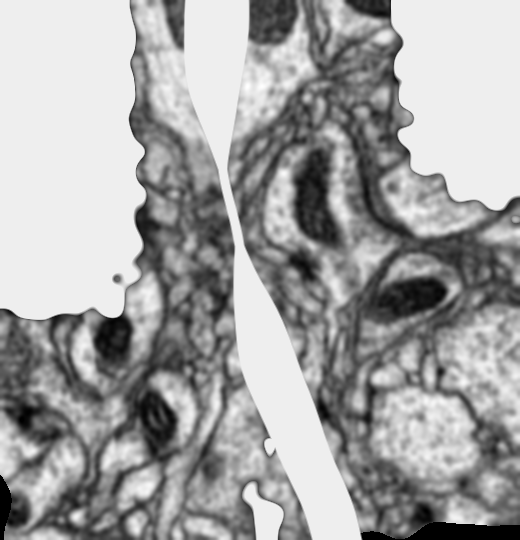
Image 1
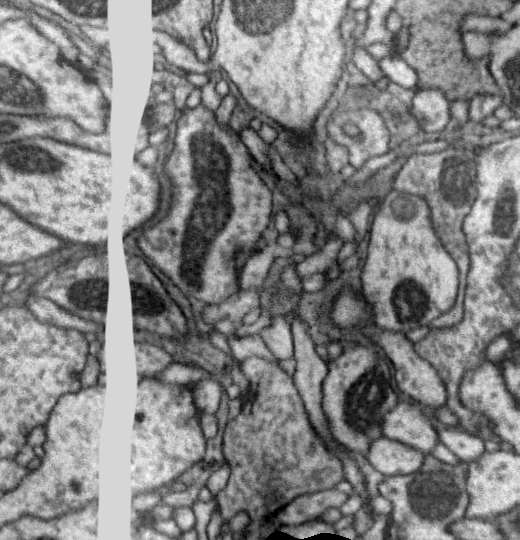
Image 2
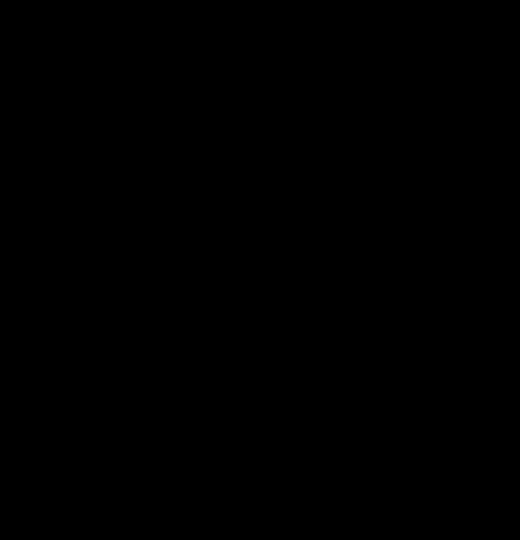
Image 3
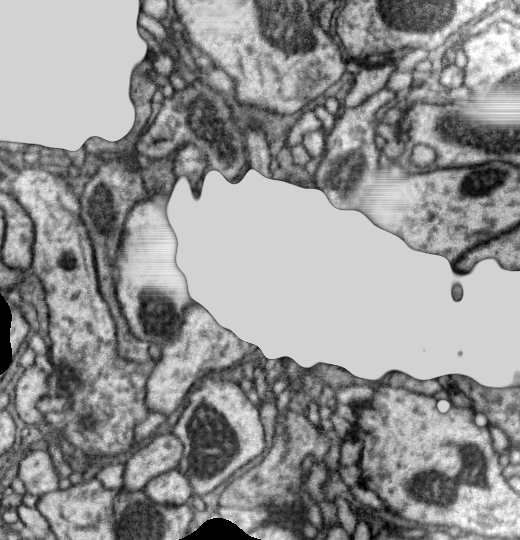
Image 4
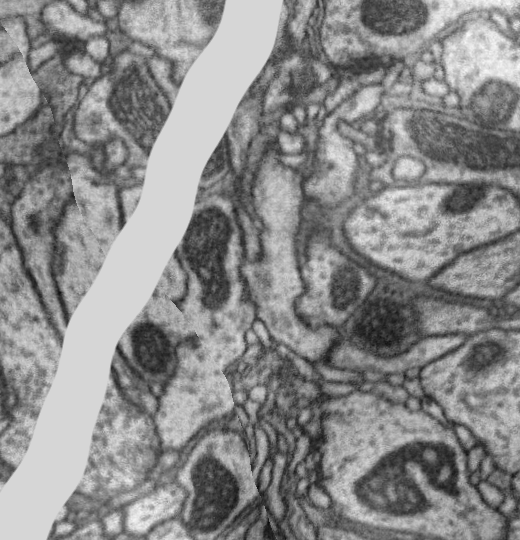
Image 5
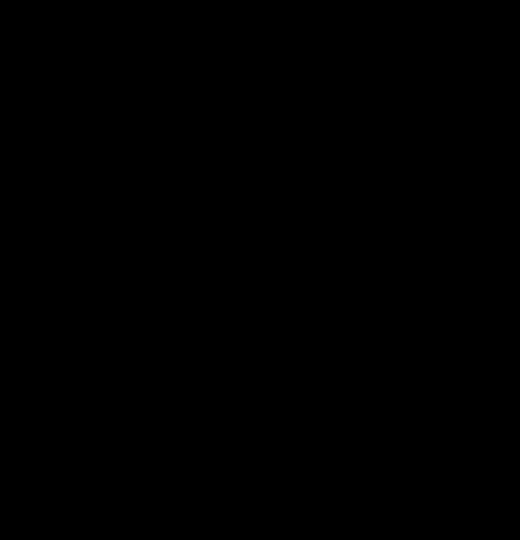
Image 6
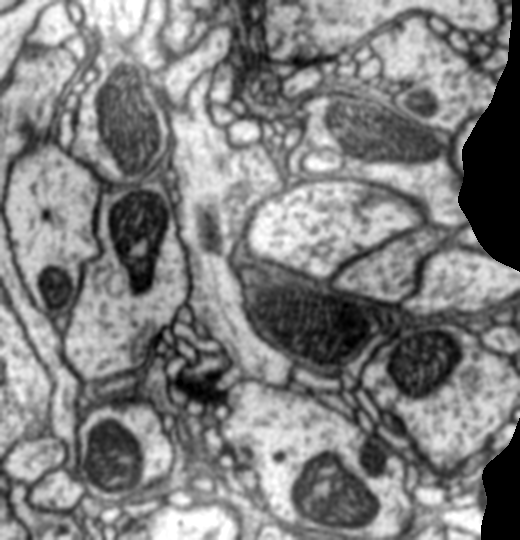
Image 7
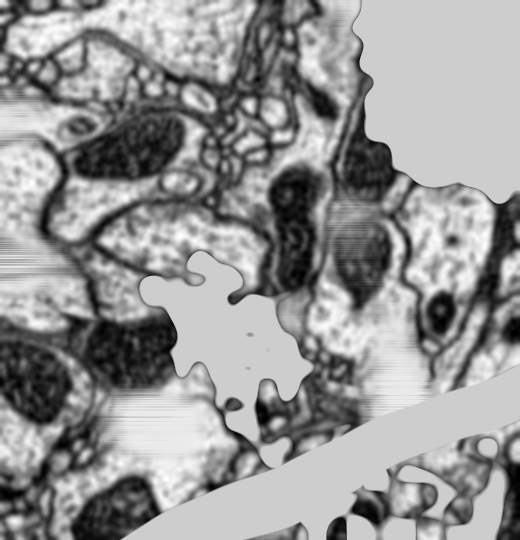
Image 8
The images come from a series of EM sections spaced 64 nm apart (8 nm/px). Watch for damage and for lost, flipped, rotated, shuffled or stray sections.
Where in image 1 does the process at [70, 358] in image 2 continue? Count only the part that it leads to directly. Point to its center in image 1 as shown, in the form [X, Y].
[519, 380]

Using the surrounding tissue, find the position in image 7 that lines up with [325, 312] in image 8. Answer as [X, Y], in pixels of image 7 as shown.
[174, 278]

